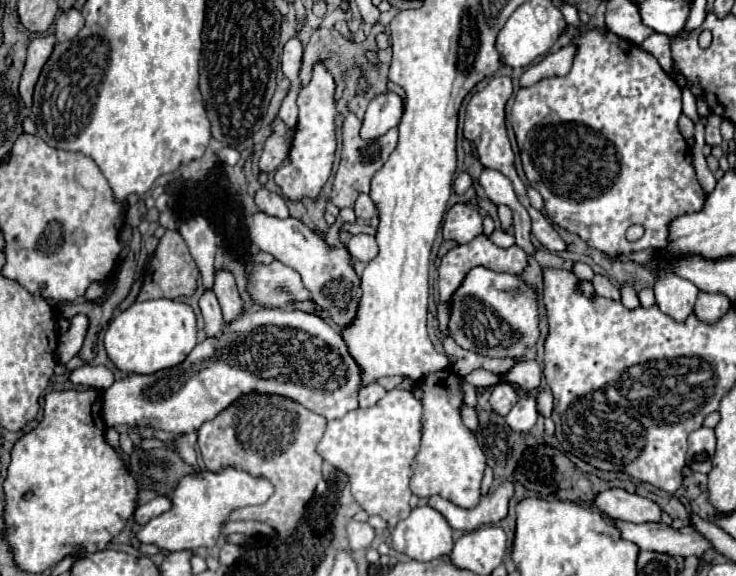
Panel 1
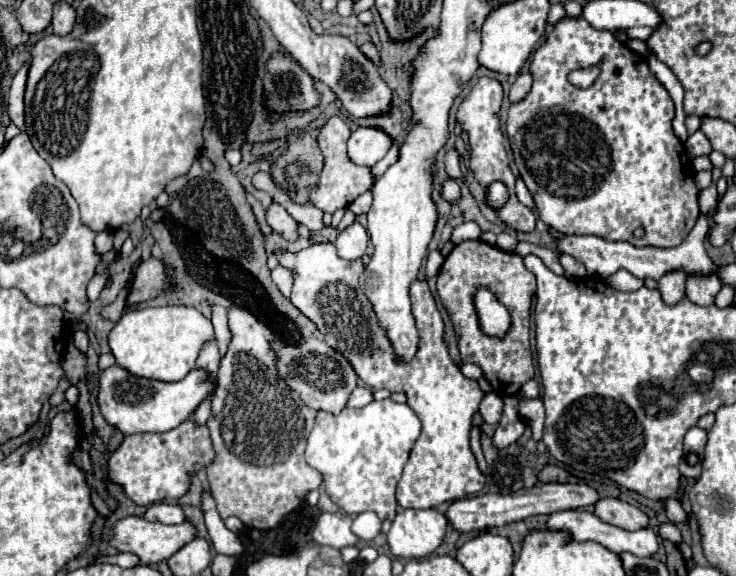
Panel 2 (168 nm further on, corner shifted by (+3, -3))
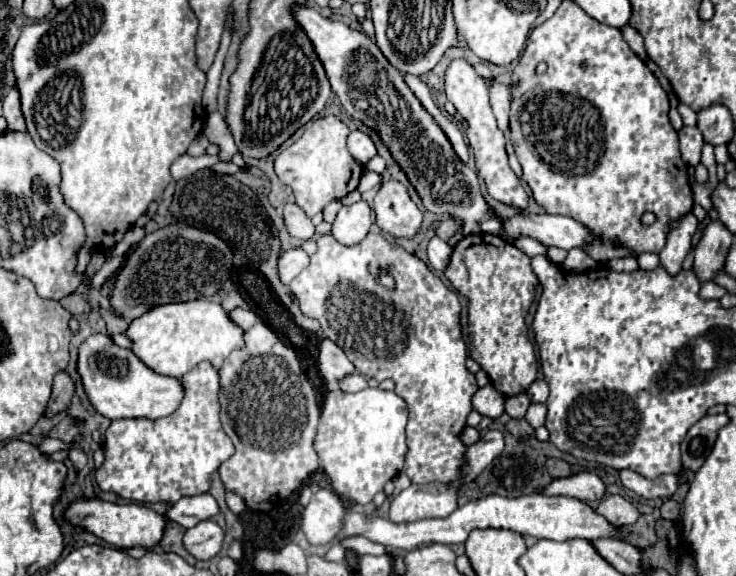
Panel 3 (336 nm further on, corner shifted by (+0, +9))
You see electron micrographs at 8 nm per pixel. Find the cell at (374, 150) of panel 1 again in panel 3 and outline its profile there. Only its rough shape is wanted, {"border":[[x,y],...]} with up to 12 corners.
{"border":[[337,116],[317,118],[275,160],[309,218],[359,184]]}

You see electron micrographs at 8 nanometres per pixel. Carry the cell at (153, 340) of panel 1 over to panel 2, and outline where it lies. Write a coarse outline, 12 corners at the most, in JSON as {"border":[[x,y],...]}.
{"border":[[192,306],[126,312],[110,330],[116,364],[182,380],[212,324]]}

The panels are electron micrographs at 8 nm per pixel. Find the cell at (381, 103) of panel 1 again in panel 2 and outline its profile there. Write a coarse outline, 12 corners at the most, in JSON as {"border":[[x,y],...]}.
{"border":[[360,126],[348,140],[348,156],[374,166],[392,138],[380,128]]}

